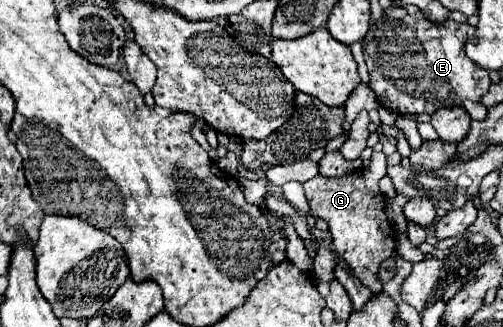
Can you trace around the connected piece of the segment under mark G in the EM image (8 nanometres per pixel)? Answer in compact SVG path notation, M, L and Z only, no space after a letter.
M373 152L369 166L363 166L343 178L315 176L305 182L305 196L309 200L309 212L329 224L333 236L333 250L347 262L353 276L357 276L371 292L381 292L379 266L385 258L395 254L395 232L385 216L385 196L379 190L379 180L387 172L387 160L383 152Z

